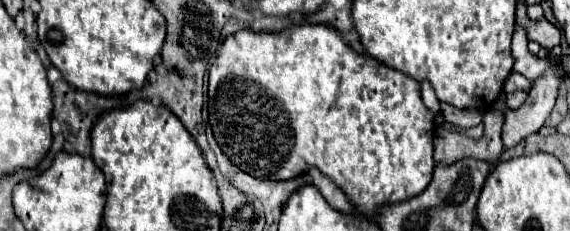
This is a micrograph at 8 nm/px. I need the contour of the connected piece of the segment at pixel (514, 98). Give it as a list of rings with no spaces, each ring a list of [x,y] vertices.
[[[513,91],[513,93],[505,93],[505,105],[509,109],[519,109],[527,99],[525,91]]]

